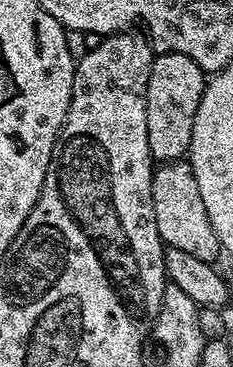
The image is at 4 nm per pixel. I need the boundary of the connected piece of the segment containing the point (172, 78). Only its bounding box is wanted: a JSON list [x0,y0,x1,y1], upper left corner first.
[146,51,208,164]

